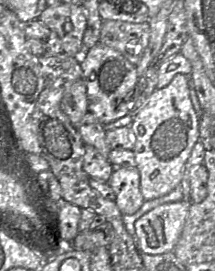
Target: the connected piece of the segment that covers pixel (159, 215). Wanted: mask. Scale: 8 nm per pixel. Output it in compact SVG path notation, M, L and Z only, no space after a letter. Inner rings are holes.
M190 200L161 204L134 222L134 239L140 251L160 255L174 250L188 215Z

